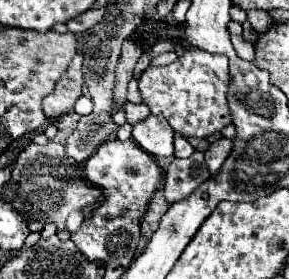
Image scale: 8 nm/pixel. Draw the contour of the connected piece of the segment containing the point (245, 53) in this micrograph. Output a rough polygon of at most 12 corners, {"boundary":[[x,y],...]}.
{"boundary":[[231,37],[237,55],[253,61],[253,45],[243,37]]}

